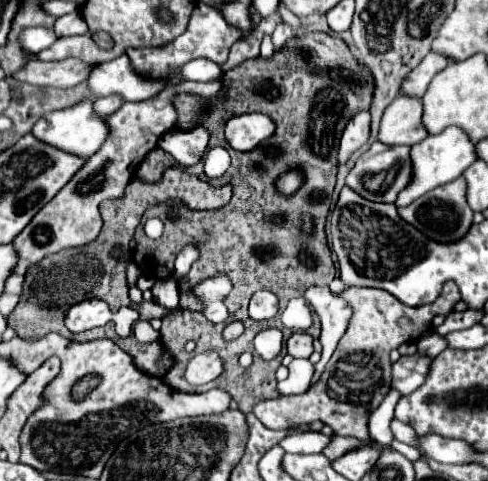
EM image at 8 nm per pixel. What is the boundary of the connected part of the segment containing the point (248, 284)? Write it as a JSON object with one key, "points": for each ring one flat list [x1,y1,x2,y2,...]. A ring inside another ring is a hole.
{"points":[[299,36,289,40,281,54,285,56,287,66,297,70,271,70,271,58,245,60,241,66,225,74,229,100,217,102,215,96,207,104,203,122,213,132,213,142,217,140,217,132,225,130,225,122,239,114,263,112,277,126,275,134,263,140,255,150,229,152,231,166,221,178,207,178,203,172,203,162,187,170,189,174,205,182,213,182,215,186,219,186,219,182,233,184,231,202,219,210,203,212,187,210,185,206,153,206,143,214,141,224,135,230,137,246,133,250,133,260,139,264,145,276,171,276,173,262,181,248,195,242,199,246,199,262,207,262,207,266,215,266,215,270,223,270,233,282,239,282,231,294,229,320,239,318,245,322,245,332,241,338,255,338,255,320,249,316,247,306,257,290,269,290,279,298,279,314,273,320,257,322,257,332,263,328,281,328,287,340,291,330,287,332,279,320,287,302,291,298,303,296,309,286,327,286,335,278,335,266,323,226,331,208,331,194,337,176,339,138,345,124,357,114,357,110,369,108,373,94,373,78,369,70,359,68,347,44,337,36],[269,150,273,152,273,158],[295,168,303,168,307,182,293,196,285,198,279,194,275,182],[303,214,309,214,315,224,311,234,301,232],[153,216,165,220,165,232,157,240,147,238,143,232,145,220]]}

